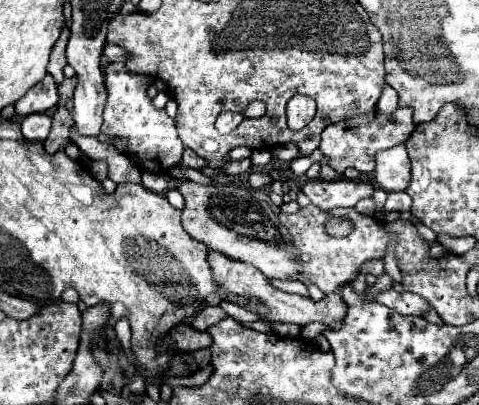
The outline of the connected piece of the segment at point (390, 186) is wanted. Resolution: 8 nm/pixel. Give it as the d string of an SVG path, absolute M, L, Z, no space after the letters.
M405 145L383 149L375 155L375 181L385 191L403 191L409 183L409 157Z

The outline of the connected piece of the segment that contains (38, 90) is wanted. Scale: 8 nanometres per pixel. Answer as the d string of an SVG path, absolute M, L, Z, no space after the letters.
M45 75L45 79L41 79L37 85L33 85L17 103L15 103L15 111L19 117L31 115L31 113L45 113L51 107L55 107L59 101L59 93L57 93L57 83L53 81L53 77Z

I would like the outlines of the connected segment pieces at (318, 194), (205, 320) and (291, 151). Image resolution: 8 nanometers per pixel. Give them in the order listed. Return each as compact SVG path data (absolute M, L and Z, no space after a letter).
M311 179L303 185L303 193L319 209L331 211L335 207L355 207L359 199L371 197L373 185L367 181L349 181L349 179Z
M203 307L191 321L191 327L195 331L205 331L209 325L221 321L221 317L227 317L219 307Z
M279 145L277 149L273 149L273 155L283 161L293 161L295 157L299 157L299 149L295 145Z

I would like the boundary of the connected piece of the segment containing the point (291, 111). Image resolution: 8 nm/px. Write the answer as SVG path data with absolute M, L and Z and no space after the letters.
M297 94L289 100L287 105L287 121L291 129L301 129L309 123L316 114L314 99Z

